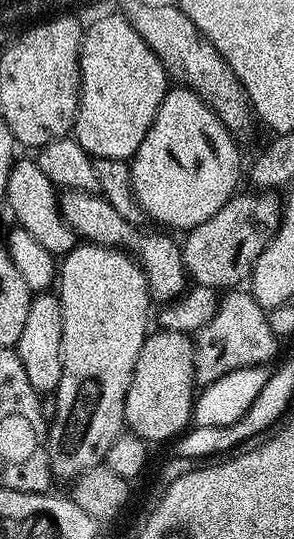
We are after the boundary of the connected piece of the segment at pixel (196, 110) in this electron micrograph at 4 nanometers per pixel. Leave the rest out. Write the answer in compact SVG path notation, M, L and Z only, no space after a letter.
M183 87L169 88L168 94L154 115L154 123L146 131L146 139L130 159L132 194L142 207L145 218L157 221L157 226L169 225L172 229L187 231L206 223L237 192L240 181L240 153L236 150L237 138L218 119L218 115L196 93Z

